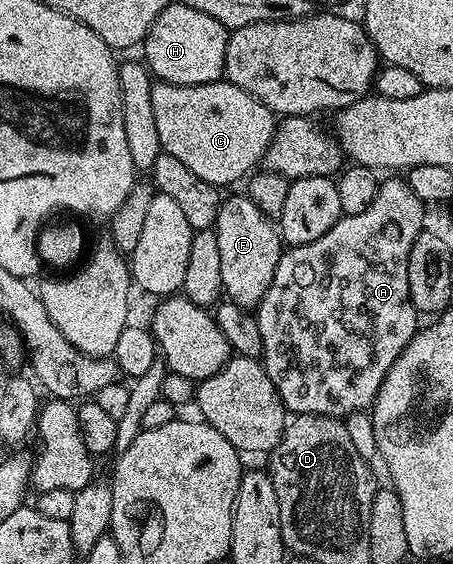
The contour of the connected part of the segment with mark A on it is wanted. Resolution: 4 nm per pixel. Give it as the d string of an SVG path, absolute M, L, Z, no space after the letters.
M389 177L382 182L375 193L375 201L363 209L363 213L354 215L342 215L340 221L319 241L311 241L311 245L299 245L282 250L281 260L275 269L275 277L271 277L271 285L263 297L263 301L255 308L257 324L259 325L259 337L261 338L261 362L265 365L267 377L271 377L271 385L279 393L286 412L293 415L331 415L334 417L346 417L353 411L368 412L377 399L379 389L395 361L407 349L407 345L419 330L419 313L413 308L413 302L407 289L407 261L411 257L411 245L415 245L415 237L419 237L425 223L426 204L422 203L415 193L411 193L411 185L404 178Z

